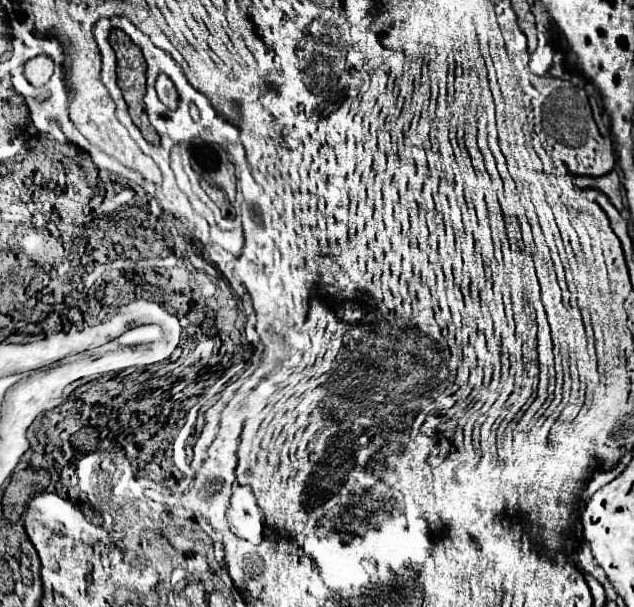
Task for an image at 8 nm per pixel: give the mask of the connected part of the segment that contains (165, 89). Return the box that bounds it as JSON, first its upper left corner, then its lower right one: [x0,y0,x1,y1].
[155,74,179,108]

